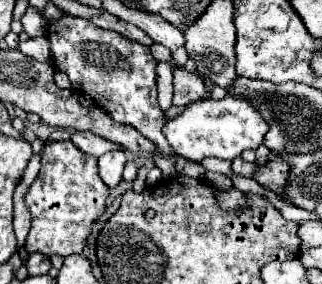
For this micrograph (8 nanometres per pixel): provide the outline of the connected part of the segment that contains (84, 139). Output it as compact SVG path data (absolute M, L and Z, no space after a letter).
M74 132L72 142L82 152L86 152L90 156L96 156L96 158L100 158L102 154L112 152L112 150L124 150L124 148L120 148L120 144L114 144L114 142L106 140L106 138L100 138L100 136L92 134L92 132Z

